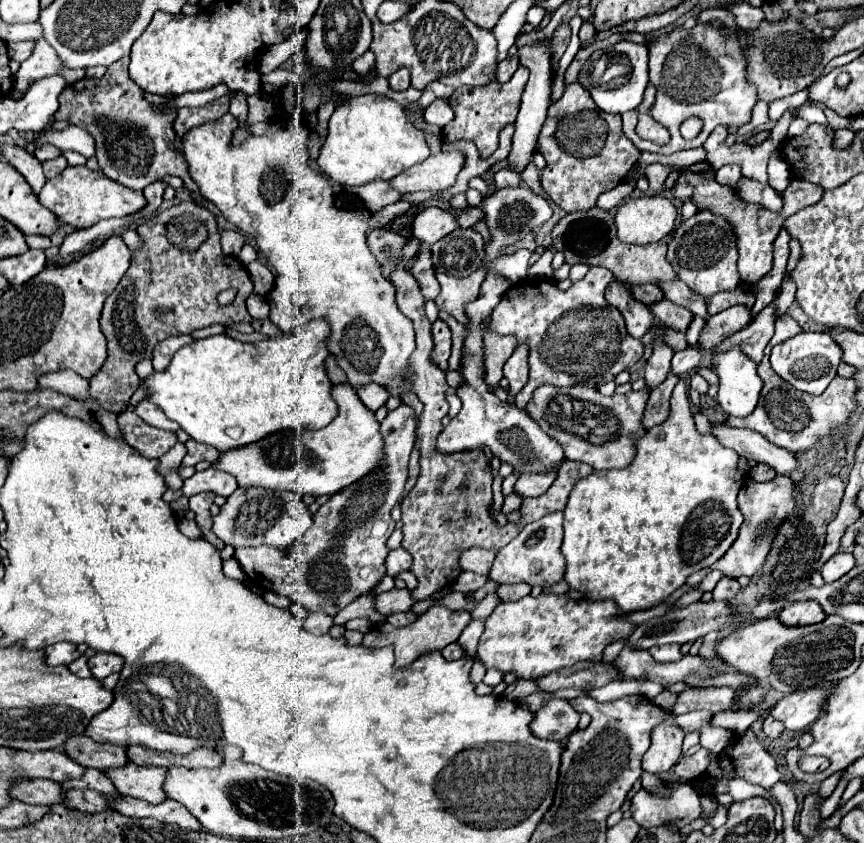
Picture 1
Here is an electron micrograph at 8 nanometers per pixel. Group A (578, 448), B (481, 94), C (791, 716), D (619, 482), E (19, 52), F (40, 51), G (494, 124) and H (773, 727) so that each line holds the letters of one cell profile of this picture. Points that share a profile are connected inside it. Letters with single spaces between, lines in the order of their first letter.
A
B G
C
D
E
F
H

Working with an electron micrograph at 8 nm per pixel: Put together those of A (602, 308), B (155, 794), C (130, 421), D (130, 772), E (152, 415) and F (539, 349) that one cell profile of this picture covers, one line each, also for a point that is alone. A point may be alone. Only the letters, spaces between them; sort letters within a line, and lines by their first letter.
A F
B D
C
E

